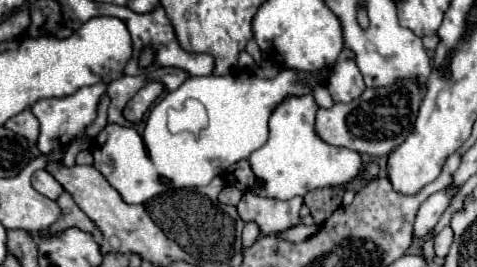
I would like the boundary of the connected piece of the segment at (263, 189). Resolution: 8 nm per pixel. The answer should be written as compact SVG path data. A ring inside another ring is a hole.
M313 95L285 99L269 119L269 141L259 151L253 151L247 159L241 159L231 167L237 187L259 197L293 199L297 195L303 197L317 187L339 187L353 181L363 167L361 155L345 147L333 147L317 135L317 109Z

